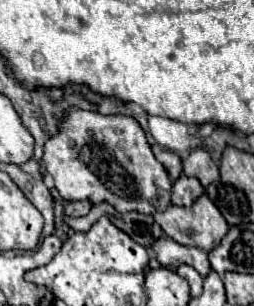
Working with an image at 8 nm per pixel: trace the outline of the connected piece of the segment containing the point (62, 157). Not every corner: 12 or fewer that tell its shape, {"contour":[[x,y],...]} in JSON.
{"contour":[[68,107],[42,163],[64,201],[170,205],[140,123]]}

